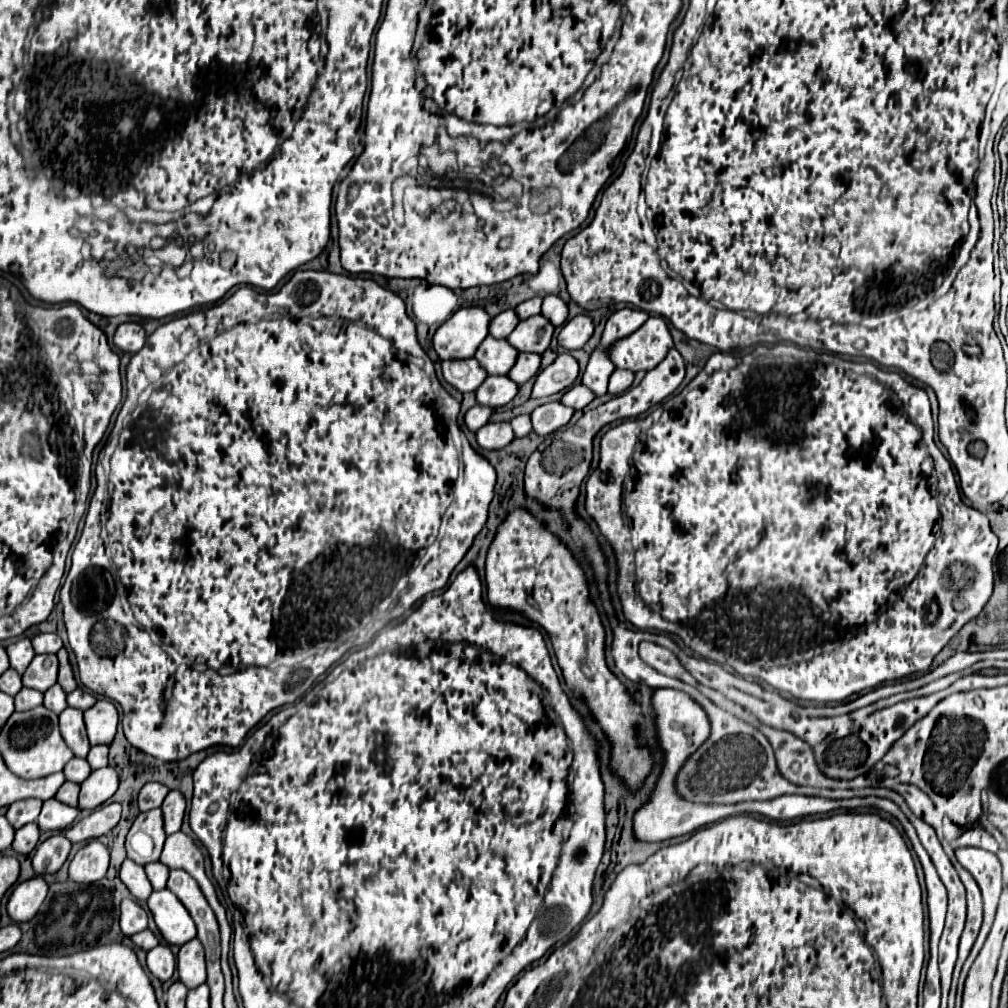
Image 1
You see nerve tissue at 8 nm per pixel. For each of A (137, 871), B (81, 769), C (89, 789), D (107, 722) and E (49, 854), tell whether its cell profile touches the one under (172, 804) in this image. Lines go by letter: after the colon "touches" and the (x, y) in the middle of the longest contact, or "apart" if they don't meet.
A: apart
B: apart
C: apart
D: apart
E: apart

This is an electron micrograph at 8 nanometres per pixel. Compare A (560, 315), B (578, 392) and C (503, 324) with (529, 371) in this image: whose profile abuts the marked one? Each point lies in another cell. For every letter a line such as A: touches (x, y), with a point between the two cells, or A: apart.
A: apart
B: apart
C: apart

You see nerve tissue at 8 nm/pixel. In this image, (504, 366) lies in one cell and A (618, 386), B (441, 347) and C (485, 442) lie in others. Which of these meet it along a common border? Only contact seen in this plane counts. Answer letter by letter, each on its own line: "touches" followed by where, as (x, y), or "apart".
A: apart
B: touches (480, 344)
C: apart

